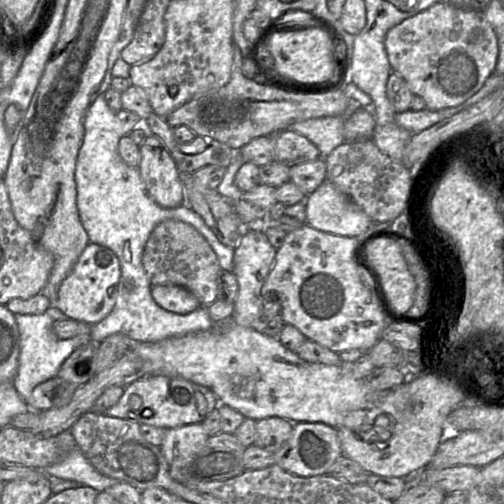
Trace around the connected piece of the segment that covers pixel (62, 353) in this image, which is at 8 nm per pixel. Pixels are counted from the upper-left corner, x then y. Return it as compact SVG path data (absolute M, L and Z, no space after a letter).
M52 305L39 315L14 314L19 330L20 354L18 369L12 380L19 396L26 401L33 389L40 383L57 377L63 362L80 346L91 340L89 333L81 333L72 338L59 339L54 332L54 322L67 318L57 306Z

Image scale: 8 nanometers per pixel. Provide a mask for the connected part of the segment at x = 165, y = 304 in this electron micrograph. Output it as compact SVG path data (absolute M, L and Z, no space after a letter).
M153 285L151 295L161 308L176 314L189 314L201 306L199 299L182 286Z

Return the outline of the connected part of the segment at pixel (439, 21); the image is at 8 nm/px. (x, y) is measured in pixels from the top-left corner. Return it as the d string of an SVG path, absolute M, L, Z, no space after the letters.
M443 1L392 27L385 36L384 45L392 71L404 78L413 94L423 98L429 110L455 107L474 95L494 73L499 54L497 36L484 10L471 10Z

